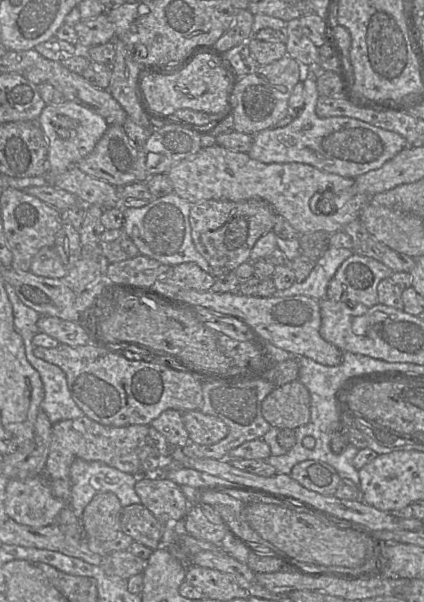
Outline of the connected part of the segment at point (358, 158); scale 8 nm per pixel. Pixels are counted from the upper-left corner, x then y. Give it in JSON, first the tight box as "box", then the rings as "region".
{"box":[248,68,407,179],"region":[[[306,68],[303,81],[305,100],[301,112],[284,127],[267,128],[256,133],[248,151],[252,159],[263,163],[305,163],[327,173],[355,179],[380,168],[407,147],[405,138],[400,134],[365,121],[345,116],[319,117],[315,111],[320,96],[316,85],[318,75],[314,68]]]}

